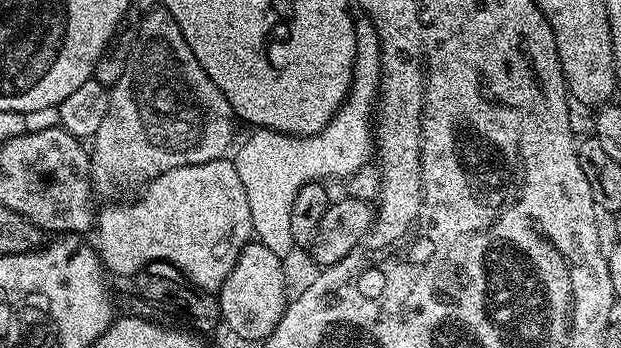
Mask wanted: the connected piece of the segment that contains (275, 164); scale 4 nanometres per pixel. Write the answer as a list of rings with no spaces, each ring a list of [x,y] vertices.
[[[359,31],[356,42],[354,77],[350,93],[328,126],[311,136],[289,136],[271,128],[251,131],[251,136],[232,156],[236,174],[244,182],[244,194],[248,194],[248,206],[252,210],[252,226],[257,243],[268,246],[272,254],[280,258],[296,245],[292,238],[289,208],[297,191],[306,183],[329,182],[354,176],[376,152],[376,128],[372,121],[376,116],[376,101],[382,86],[382,50],[377,35]]]

